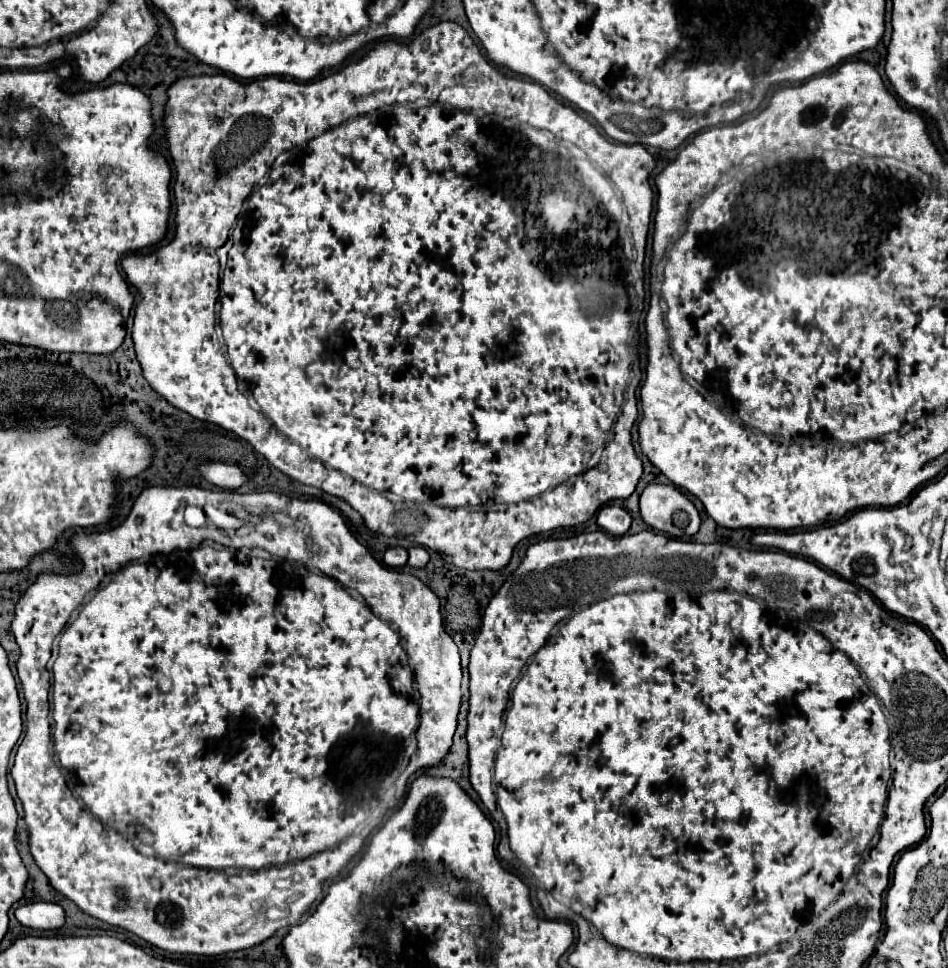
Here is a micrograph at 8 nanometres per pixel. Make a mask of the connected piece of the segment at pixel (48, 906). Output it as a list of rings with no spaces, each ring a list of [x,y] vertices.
[[[31,902],[15,910],[15,918],[25,928],[35,930],[57,930],[65,924],[65,912],[53,902]]]

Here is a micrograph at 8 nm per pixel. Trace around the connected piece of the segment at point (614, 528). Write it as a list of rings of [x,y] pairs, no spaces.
[[[603,506],[597,514],[597,524],[613,536],[623,536],[631,526],[631,516],[621,506]]]

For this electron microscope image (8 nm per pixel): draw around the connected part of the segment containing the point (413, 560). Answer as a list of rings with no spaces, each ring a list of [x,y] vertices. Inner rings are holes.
[[[411,548],[409,550],[409,566],[415,566],[415,568],[423,568],[425,564],[429,562],[429,554],[427,554],[427,550],[425,548]]]

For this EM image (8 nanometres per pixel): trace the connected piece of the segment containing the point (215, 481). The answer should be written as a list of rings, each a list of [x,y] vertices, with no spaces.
[[[207,462],[199,466],[201,476],[211,482],[213,486],[235,490],[241,488],[247,482],[247,474],[235,466],[235,464],[223,464],[223,462]]]

